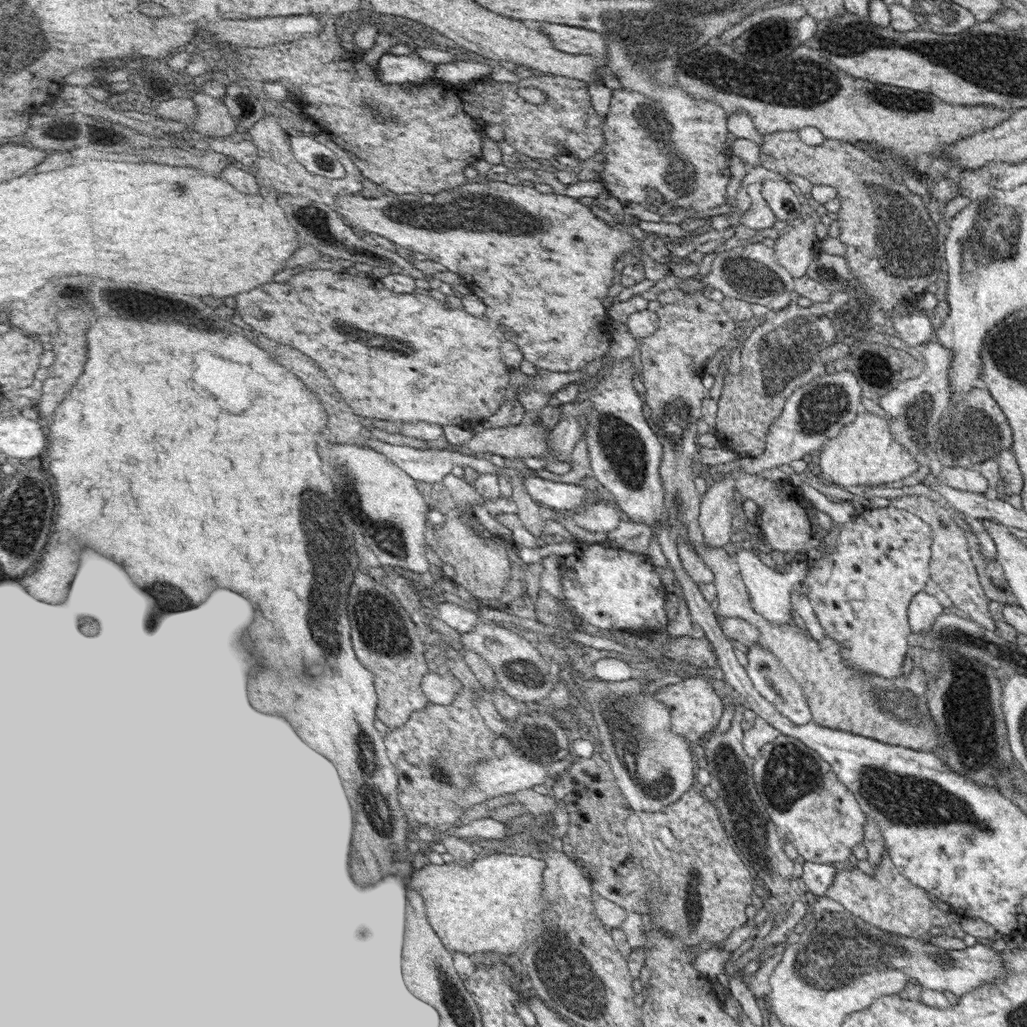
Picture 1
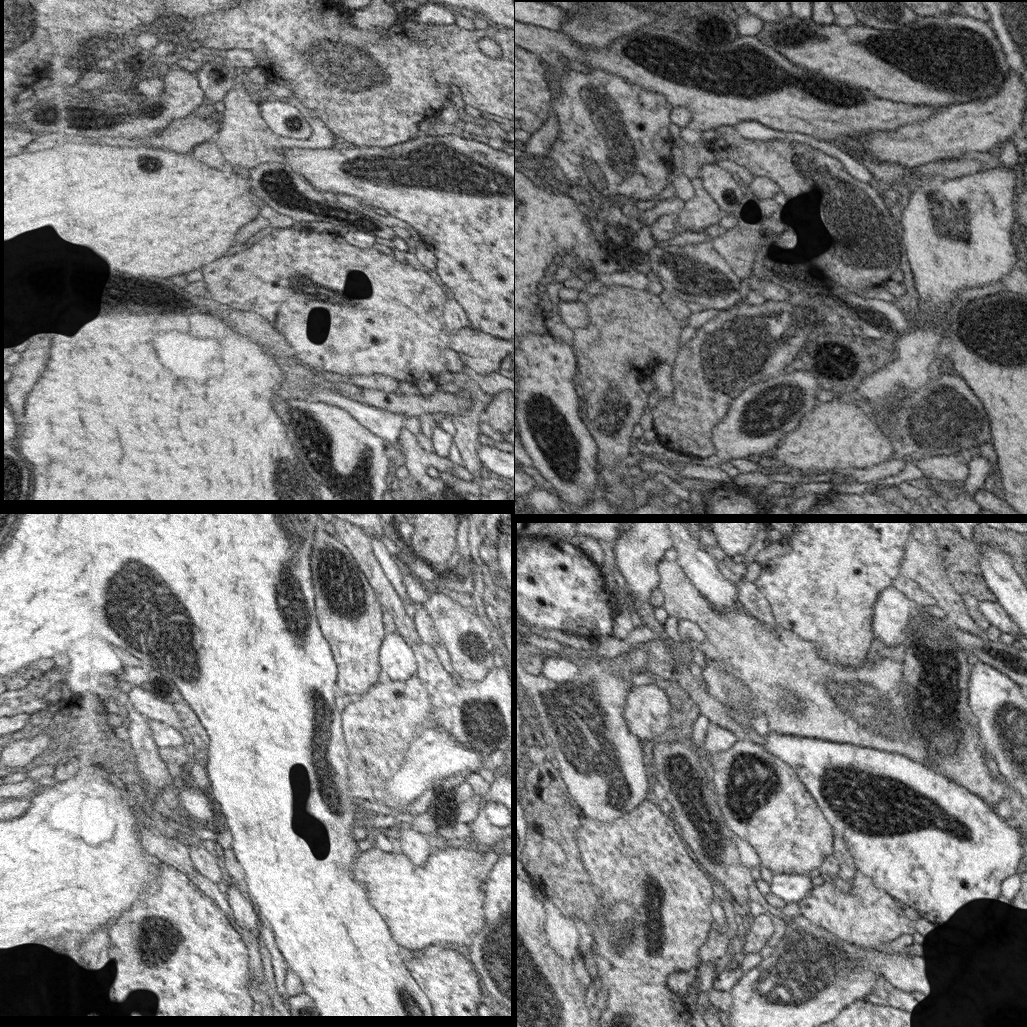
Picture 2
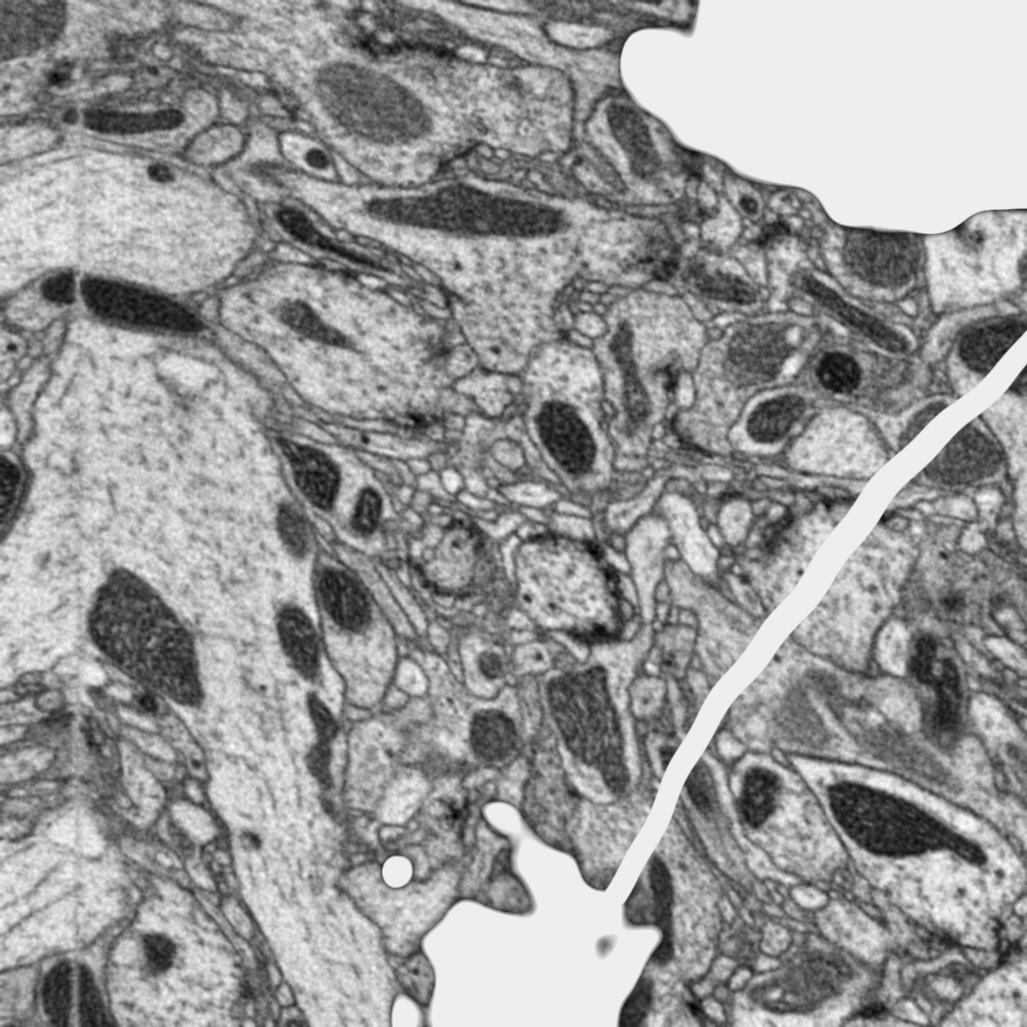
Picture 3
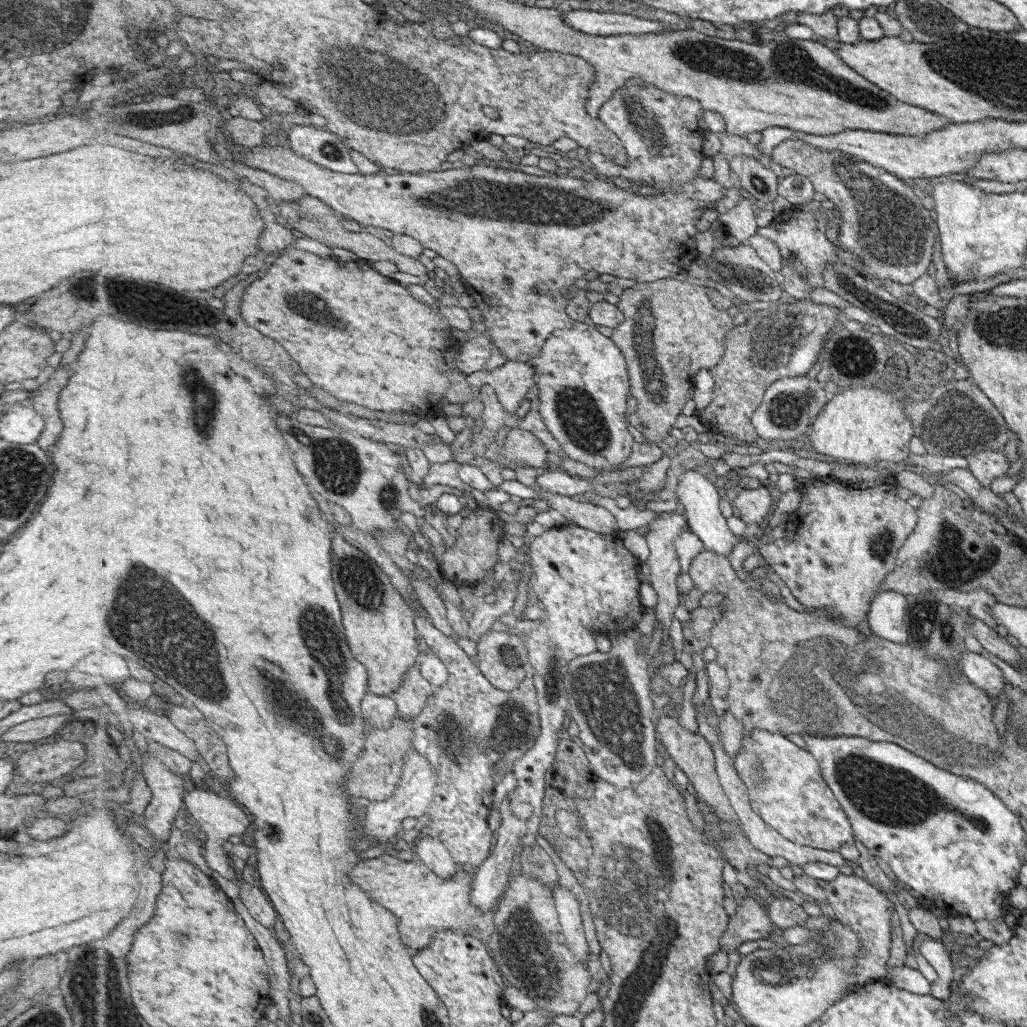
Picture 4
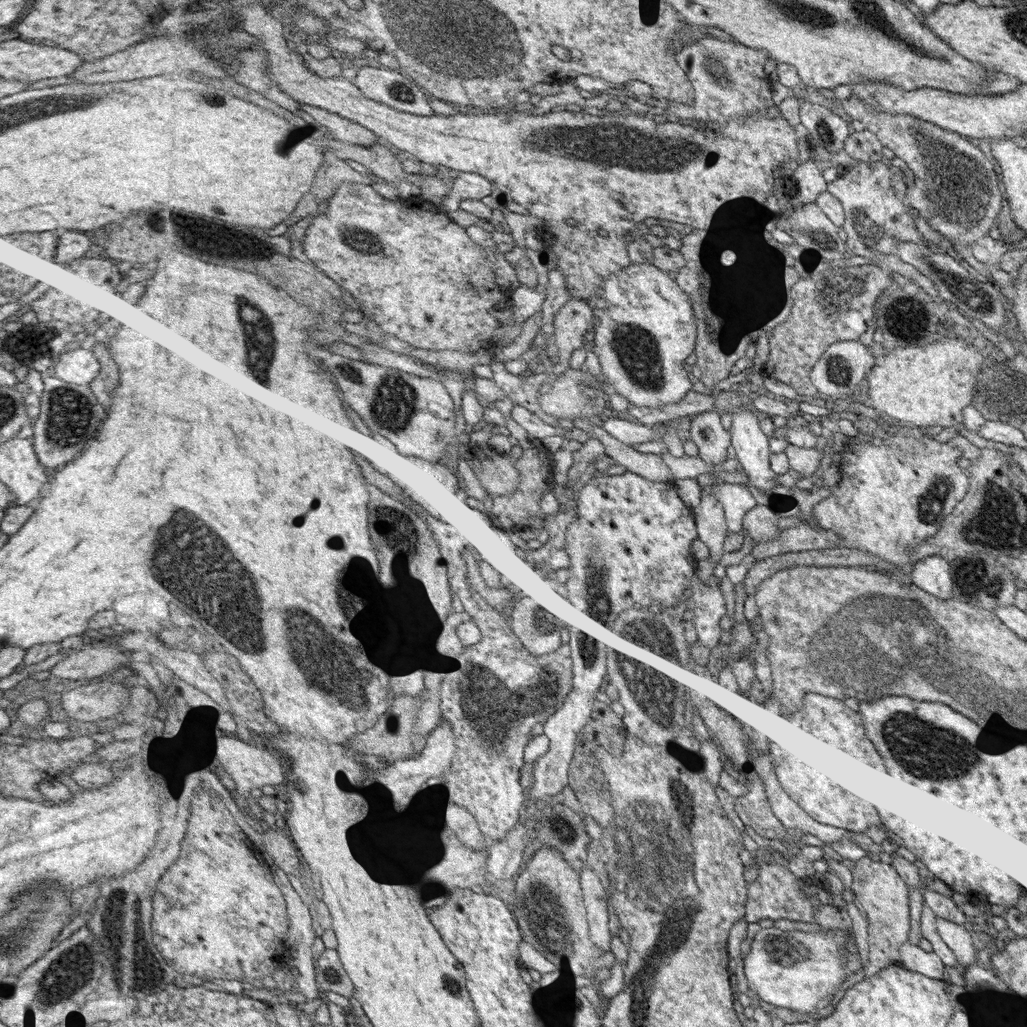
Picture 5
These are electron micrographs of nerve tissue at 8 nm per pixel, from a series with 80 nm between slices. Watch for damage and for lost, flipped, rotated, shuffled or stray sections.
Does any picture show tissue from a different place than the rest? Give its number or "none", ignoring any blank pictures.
none

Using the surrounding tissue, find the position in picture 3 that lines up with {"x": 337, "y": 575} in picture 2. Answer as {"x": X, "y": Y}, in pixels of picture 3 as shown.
{"x": 350, "y": 604}

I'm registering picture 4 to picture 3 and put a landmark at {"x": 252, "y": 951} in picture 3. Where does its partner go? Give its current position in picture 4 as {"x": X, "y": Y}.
{"x": 278, "y": 944}

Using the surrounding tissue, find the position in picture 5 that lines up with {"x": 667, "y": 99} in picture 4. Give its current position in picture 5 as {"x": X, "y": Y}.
{"x": 745, "y": 49}

